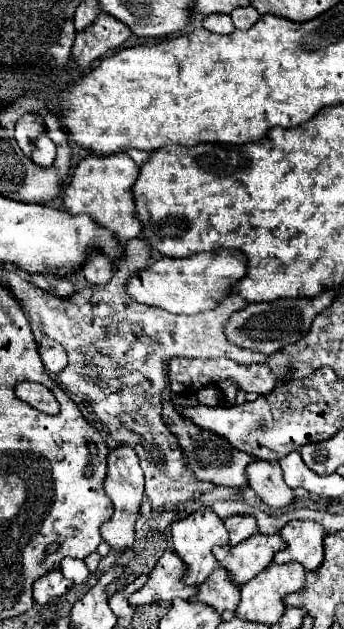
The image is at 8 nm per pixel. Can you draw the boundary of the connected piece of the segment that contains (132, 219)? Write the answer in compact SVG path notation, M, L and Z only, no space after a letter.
M125 153L117 155L87 155L81 159L73 171L71 183L63 195L63 207L69 215L89 215L99 227L105 227L113 233L113 237L123 245L129 239L137 237L141 231L141 223L135 213L131 187L139 175L139 165Z

